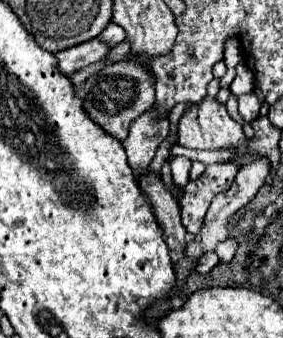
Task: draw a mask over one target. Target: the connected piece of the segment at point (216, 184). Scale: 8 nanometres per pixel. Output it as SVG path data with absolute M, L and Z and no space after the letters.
M232 161L208 165L206 171L196 181L190 181L182 189L180 209L182 209L182 223L188 233L196 235L196 231L200 229L200 223L210 207L210 201L232 185L236 171L238 171L238 167Z

